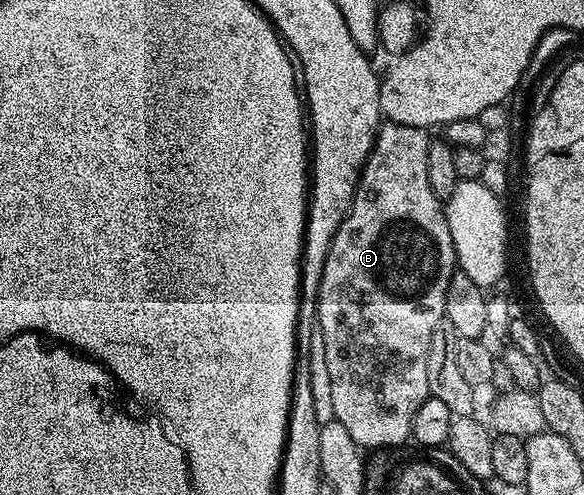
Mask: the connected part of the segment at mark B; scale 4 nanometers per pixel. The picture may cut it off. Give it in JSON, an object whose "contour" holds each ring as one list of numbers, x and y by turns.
{"contour":[[382,122,377,128,377,140,373,142,373,151,369,160,361,169,361,179,357,183,357,192,353,198,351,209,333,235,327,253,327,261,323,265,323,277,319,285,318,309,319,325,325,338,326,361,328,376,331,377,332,404,334,418,355,437,358,447,362,449,400,448,404,439,412,436,412,423,415,415,430,397,429,394,429,350,435,345,433,334,437,326,442,326,445,317,445,298,447,285,451,285,451,277,458,270,455,245,451,241,451,229,447,229,447,217,443,200,435,197,435,189,431,189,431,181,427,181,427,153,431,142,430,132,424,127,415,125,399,125,398,123]]}

